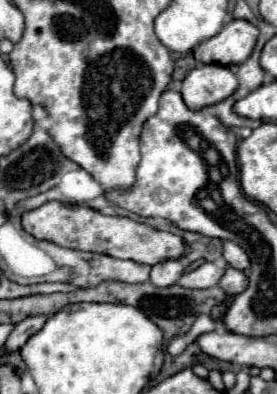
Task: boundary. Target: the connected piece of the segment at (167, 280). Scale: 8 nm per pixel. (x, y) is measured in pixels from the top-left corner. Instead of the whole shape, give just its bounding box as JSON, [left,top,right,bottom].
[150,260,184,288]

